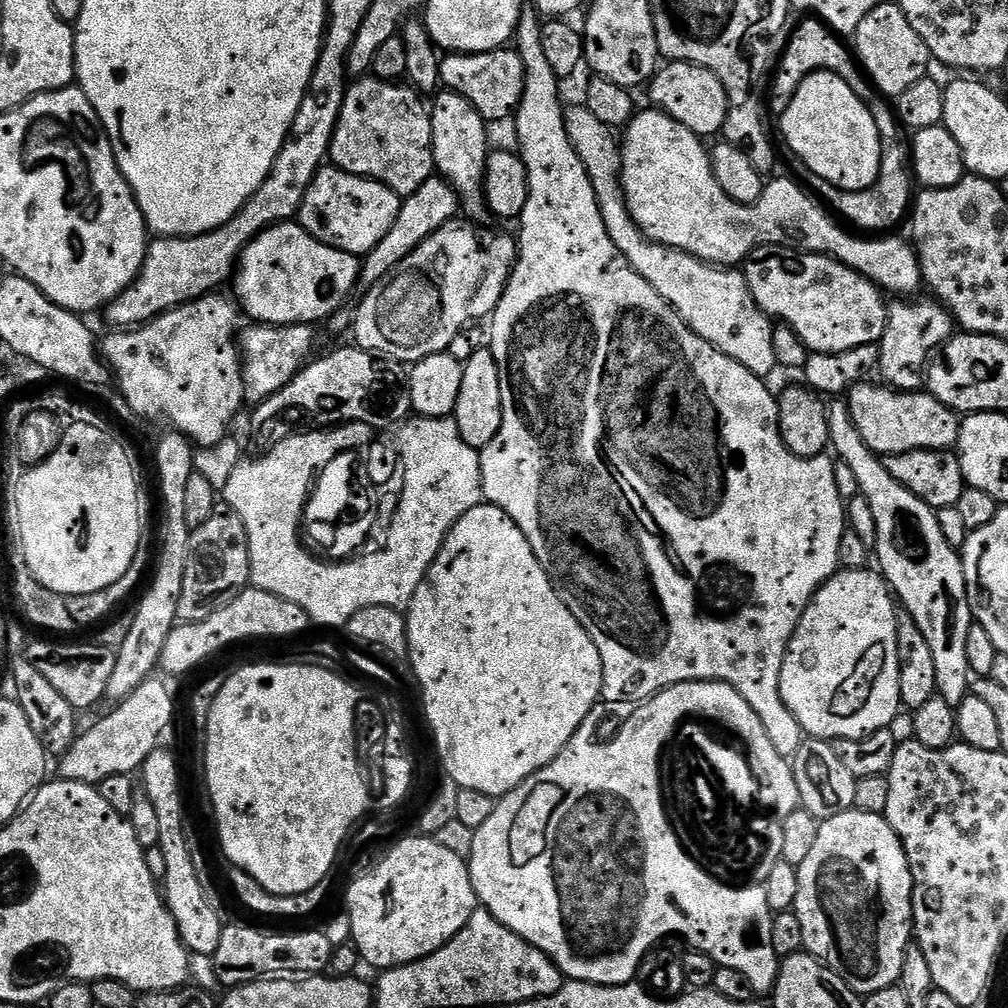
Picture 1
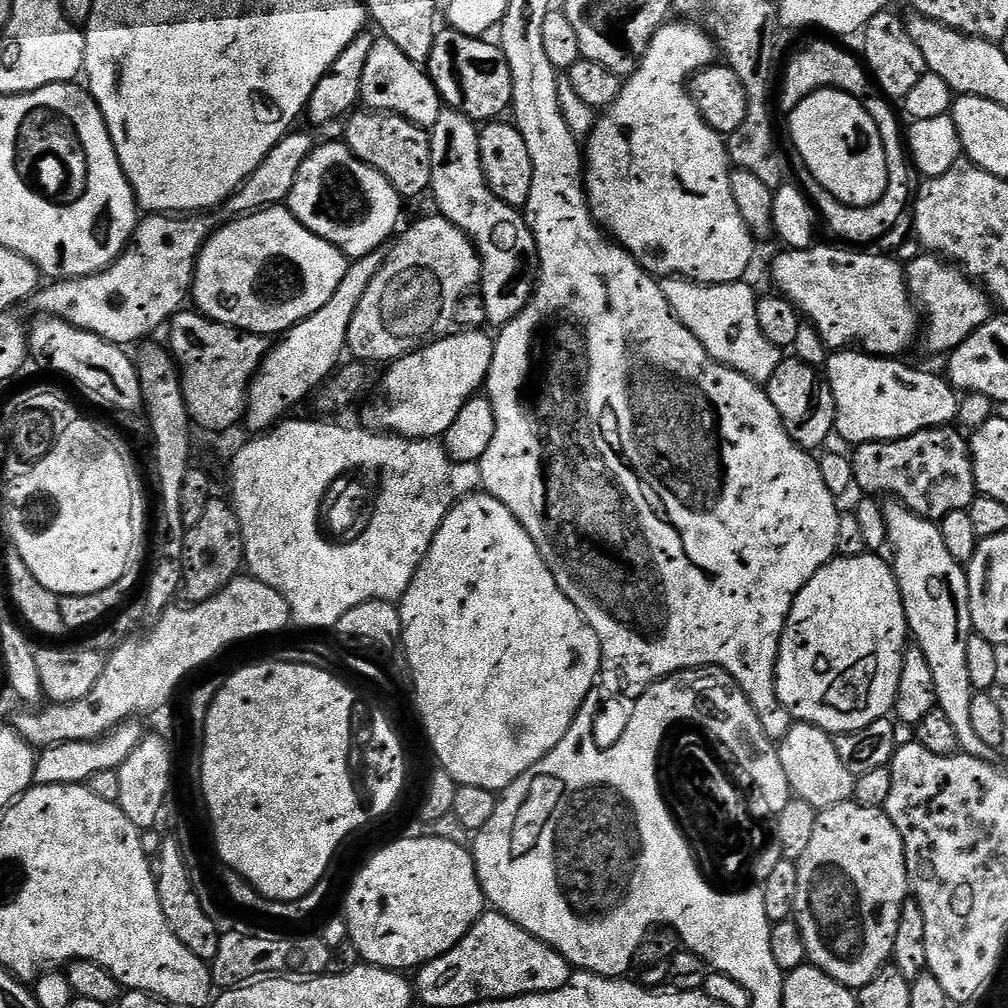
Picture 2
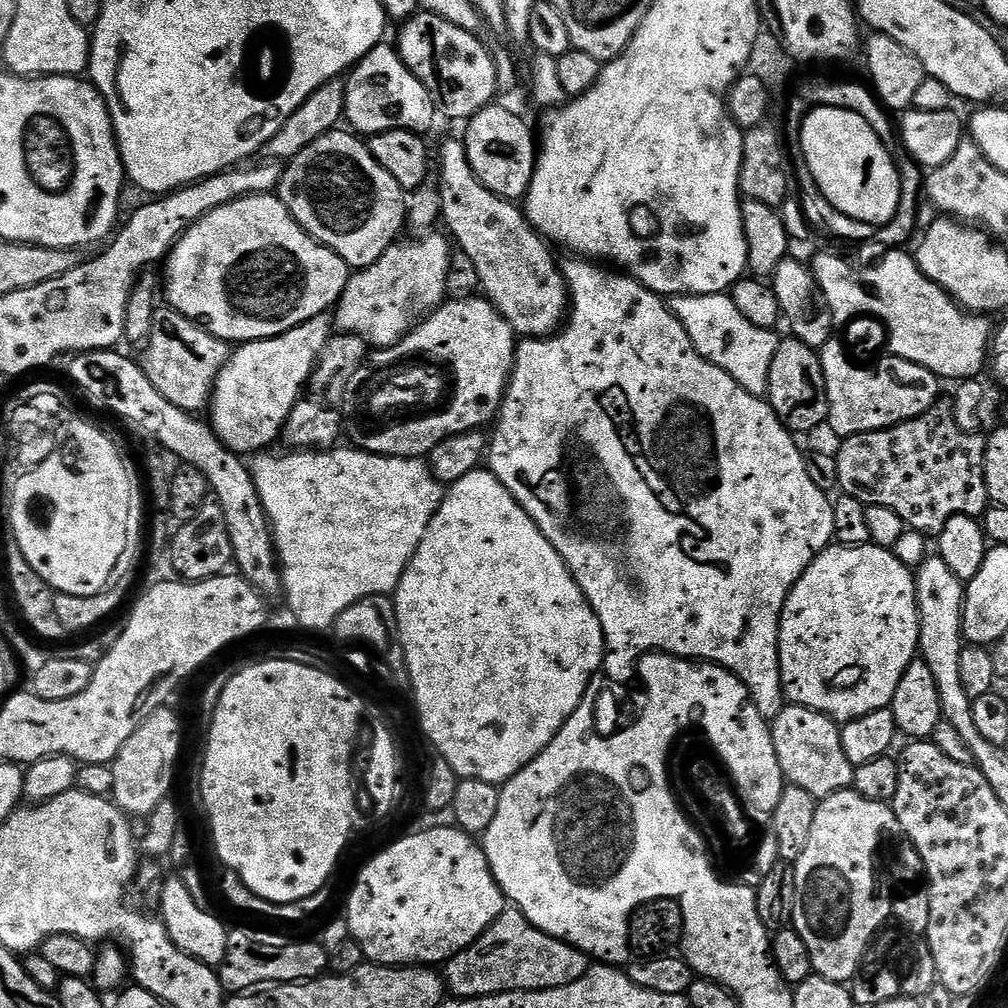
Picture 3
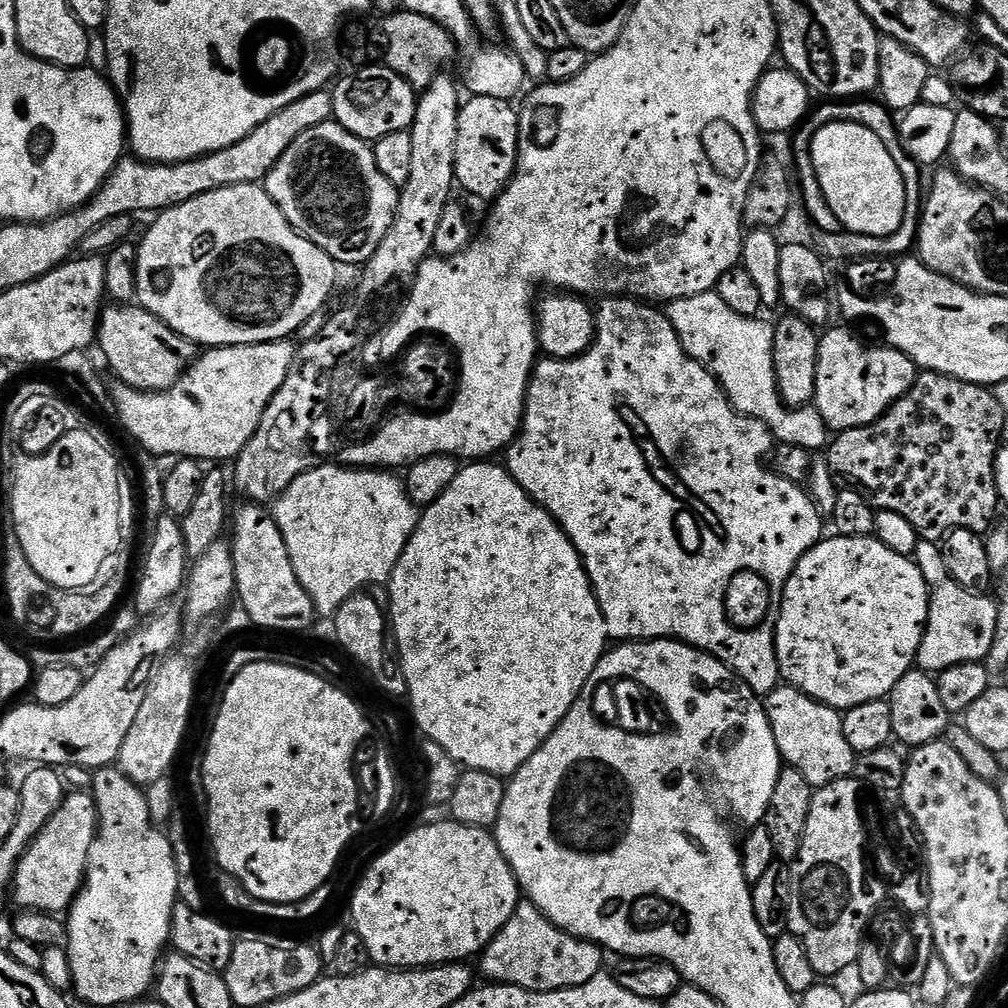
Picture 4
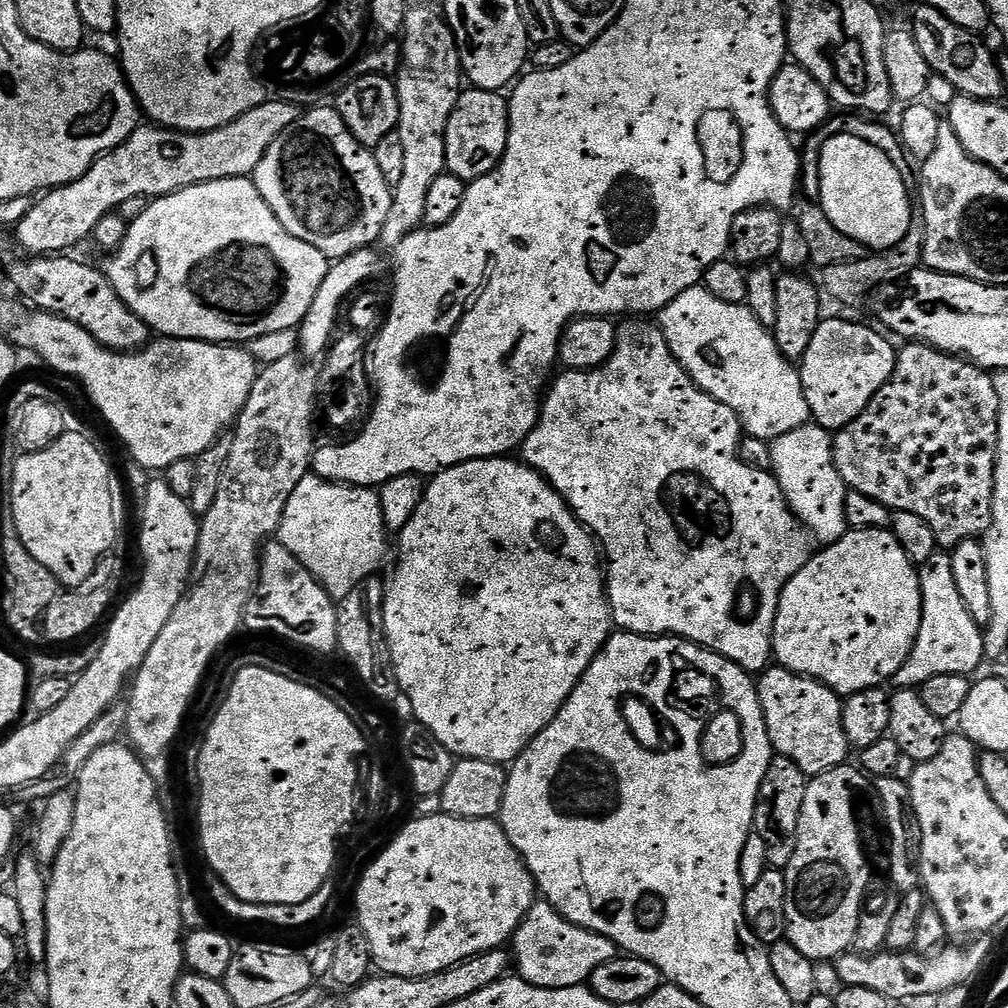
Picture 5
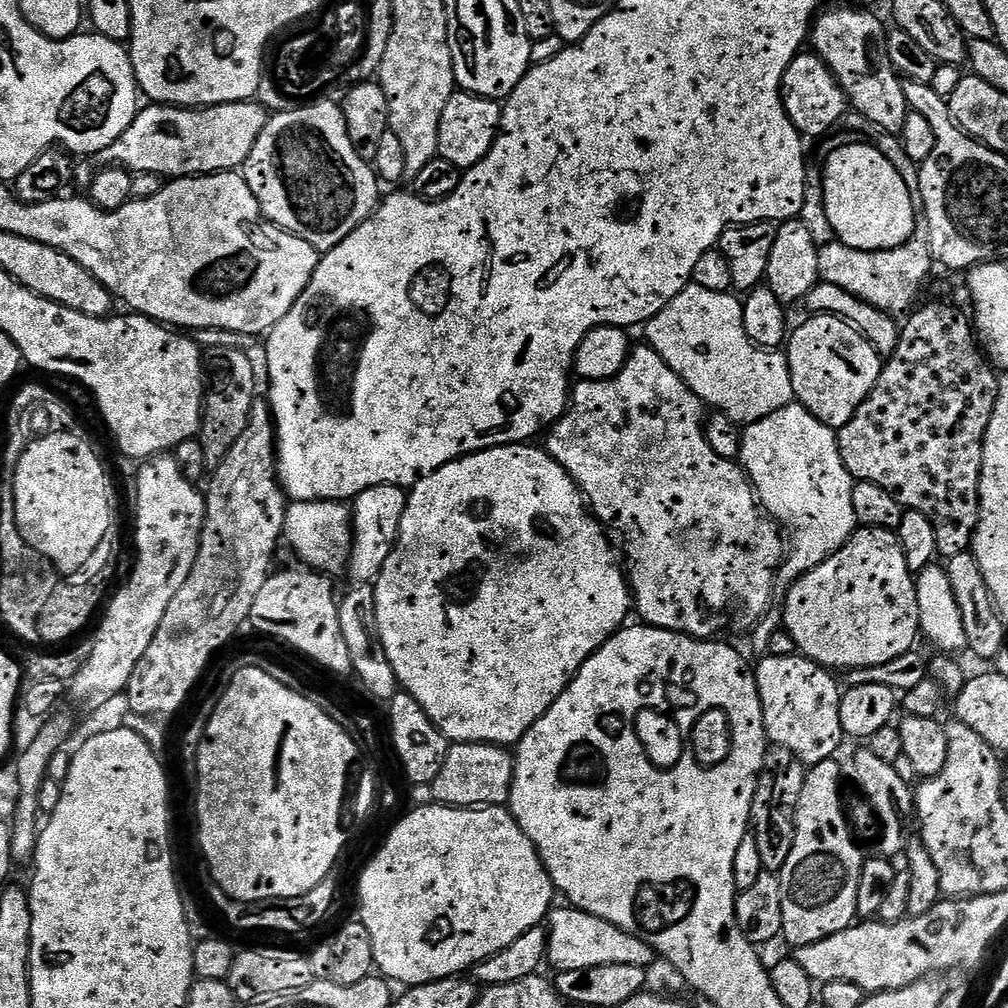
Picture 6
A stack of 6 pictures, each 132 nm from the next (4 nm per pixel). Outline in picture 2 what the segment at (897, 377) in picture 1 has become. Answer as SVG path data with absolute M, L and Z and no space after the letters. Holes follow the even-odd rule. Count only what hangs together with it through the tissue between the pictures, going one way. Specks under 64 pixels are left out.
M921 254L907 261L904 279L908 282L909 296L923 313L922 340L924 336L924 348L932 356L951 354L994 315L993 301L983 287L955 263L935 254Z

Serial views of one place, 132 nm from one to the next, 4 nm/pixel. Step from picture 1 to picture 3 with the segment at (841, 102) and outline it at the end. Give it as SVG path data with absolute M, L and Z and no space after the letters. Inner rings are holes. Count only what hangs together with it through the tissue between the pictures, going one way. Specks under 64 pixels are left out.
M823 106L813 107L812 111L804 117L803 124L800 125L800 134L798 137L798 151L804 155L804 161L806 166L810 166L810 174L814 178L814 182L822 190L822 194L828 201L832 203L832 207L836 208L842 214L846 214L850 218L858 218L858 222L866 222L867 224L874 224L877 226L883 226L892 223L894 214L898 210L900 205L900 175L896 169L896 160L894 156L891 156L889 145L883 144L878 138L875 127L867 115L858 113L859 111L852 108L826 108Z

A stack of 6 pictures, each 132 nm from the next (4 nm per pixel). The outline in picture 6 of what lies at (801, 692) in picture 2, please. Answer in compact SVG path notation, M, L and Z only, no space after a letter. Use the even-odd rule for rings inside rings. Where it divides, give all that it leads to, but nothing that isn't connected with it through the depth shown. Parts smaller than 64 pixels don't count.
M857 527L855 534L846 542L846 546L842 546L842 550L838 550L830 558L826 558L826 562L822 562L814 570L807 572L805 576L801 576L795 584L787 589L787 592L788 597L785 598L784 604L782 603L783 631L788 632L790 638L794 638L799 655L807 656L809 660L813 660L816 664L823 666L823 668L829 670L837 670L836 668L851 670L882 666L883 663L888 663L892 659L911 653L917 647L915 646L916 636L919 637L921 635L921 630L916 582L914 573L906 566L906 554L902 554L900 537L893 529Z

